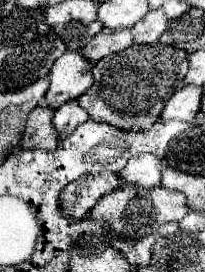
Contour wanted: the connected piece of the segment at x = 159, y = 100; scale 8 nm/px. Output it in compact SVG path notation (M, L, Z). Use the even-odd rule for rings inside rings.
M133 44L123 52L101 58L93 66L95 84L77 100L93 120L107 122L119 130L149 130L161 116L165 102L177 90L179 78L183 82L189 70L189 56L185 50L165 44ZM111 84L139 84L139 86L111 86Z

